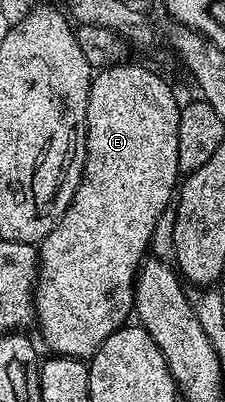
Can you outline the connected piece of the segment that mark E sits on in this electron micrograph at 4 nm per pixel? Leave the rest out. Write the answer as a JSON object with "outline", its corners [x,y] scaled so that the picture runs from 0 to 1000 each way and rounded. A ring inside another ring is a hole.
{"outline":[[[498,157],[444,169],[404,194],[396,256],[387,259],[387,368],[364,393],[369,438],[351,443],[351,463],[280,530],[280,542],[218,575],[209,592],[169,612],[173,692],[156,697],[156,799],[173,808],[173,828],[200,856],[227,866],[231,881],[271,888],[342,888],[400,893],[422,876],[502,833],[511,818],[542,818],[569,806],[600,766],[600,692],[618,684],[618,664],[636,657],[671,617],[671,587],[716,530],[764,507],[769,483],[804,450],[796,428],[796,388],[787,386],[787,306],[796,303],[800,254],[778,254],[778,231],[684,182],[636,162],[547,162]]]}

